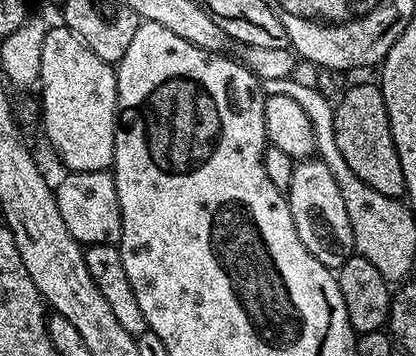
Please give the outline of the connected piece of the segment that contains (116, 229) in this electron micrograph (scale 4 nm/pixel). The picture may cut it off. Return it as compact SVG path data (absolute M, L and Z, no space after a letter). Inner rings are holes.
M71 171L63 174L60 186L55 186L54 192L58 211L62 211L62 219L66 222L66 231L74 235L81 246L114 245L119 246L122 235L122 215L118 203L116 179L108 171Z

